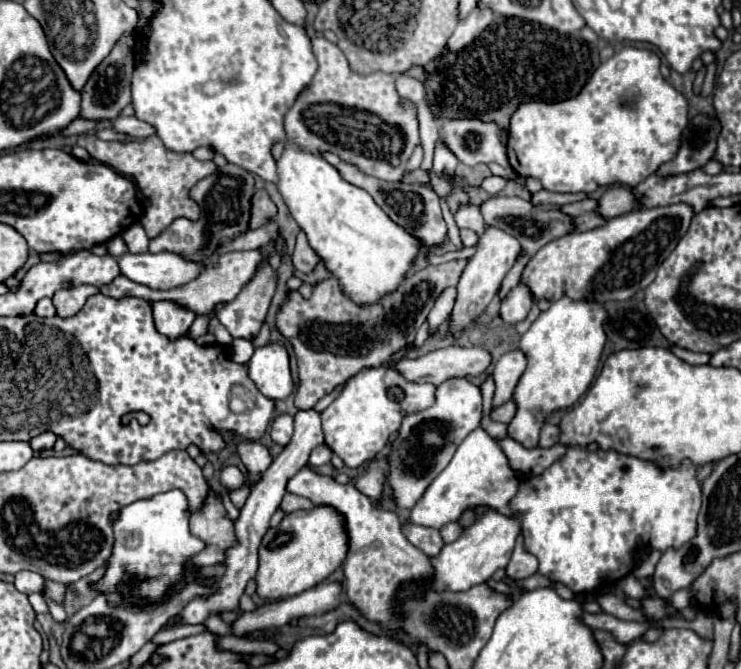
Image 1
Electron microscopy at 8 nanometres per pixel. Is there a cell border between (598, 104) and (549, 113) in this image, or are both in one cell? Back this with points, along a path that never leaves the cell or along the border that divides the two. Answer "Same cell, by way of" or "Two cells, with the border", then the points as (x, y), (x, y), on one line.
Same cell, by way of (586, 107)

